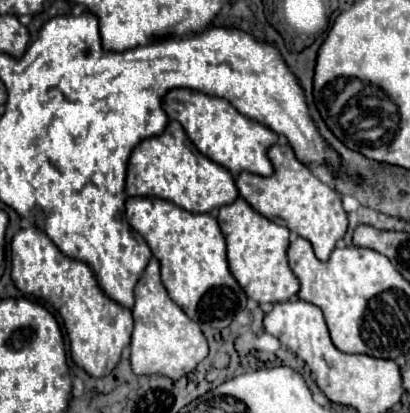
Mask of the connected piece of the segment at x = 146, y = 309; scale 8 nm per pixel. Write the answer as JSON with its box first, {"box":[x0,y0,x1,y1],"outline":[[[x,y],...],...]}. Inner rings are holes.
{"box":[132,258,208,380],"outline":[[[152,258],[142,272],[140,280],[134,286],[136,304],[132,308],[134,314],[134,332],[132,332],[132,370],[134,374],[160,374],[170,380],[178,380],[192,372],[198,362],[208,356],[208,342],[200,330],[200,326],[190,320],[180,306],[176,306],[166,288],[160,282],[160,264]]]}

